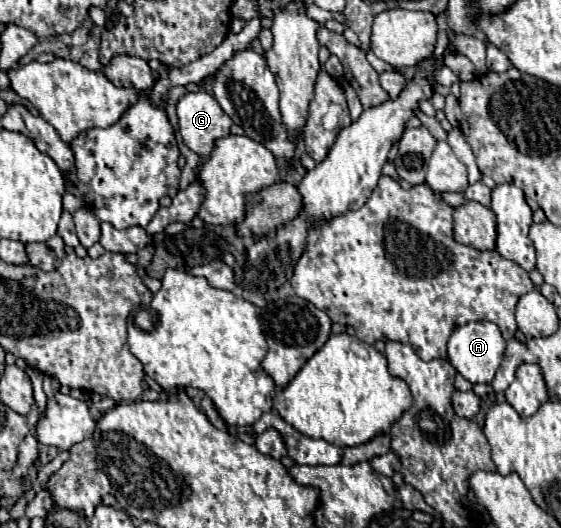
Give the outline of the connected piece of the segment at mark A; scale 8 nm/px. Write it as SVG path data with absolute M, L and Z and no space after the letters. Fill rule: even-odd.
M468 322L464 326L458 326L450 338L448 338L448 360L450 364L458 370L458 374L462 374L468 382L472 384L488 384L502 358L504 358L504 348L506 348L506 340L502 338L498 326L494 322Z

